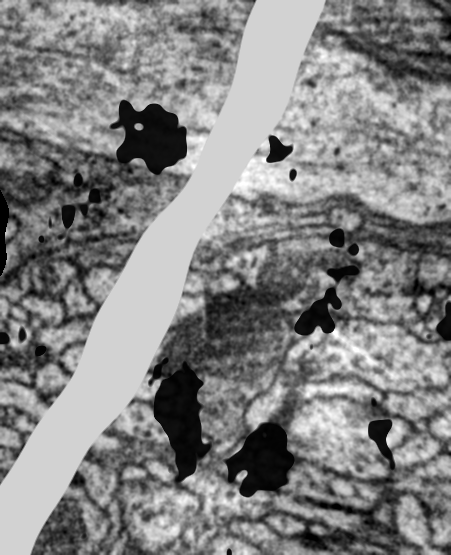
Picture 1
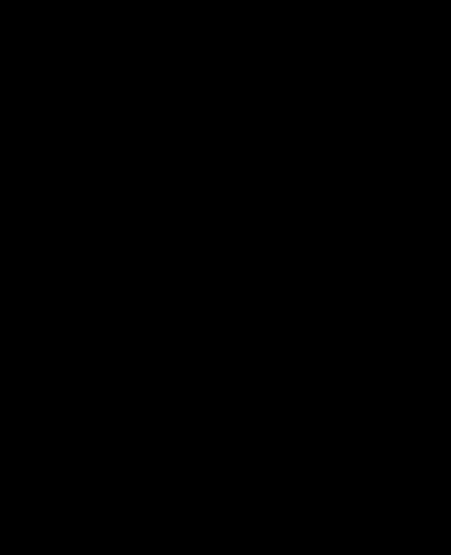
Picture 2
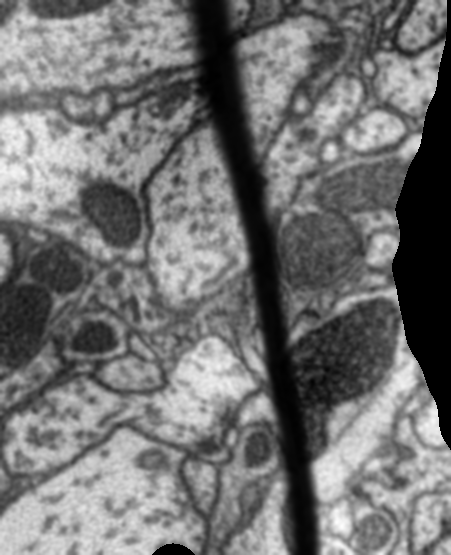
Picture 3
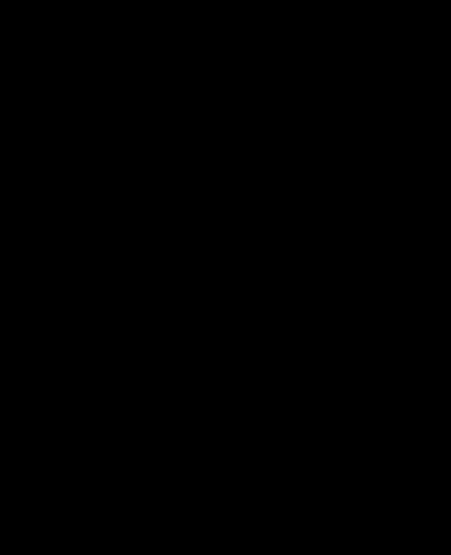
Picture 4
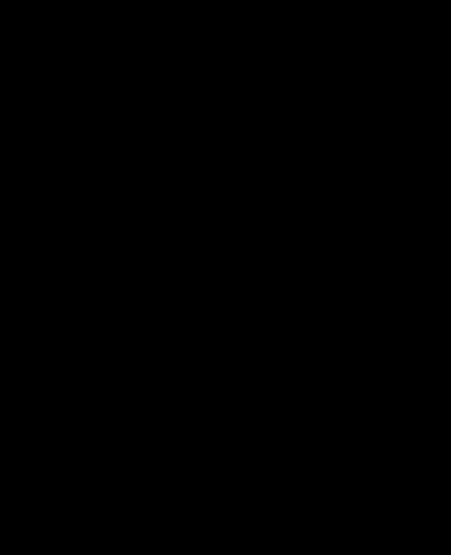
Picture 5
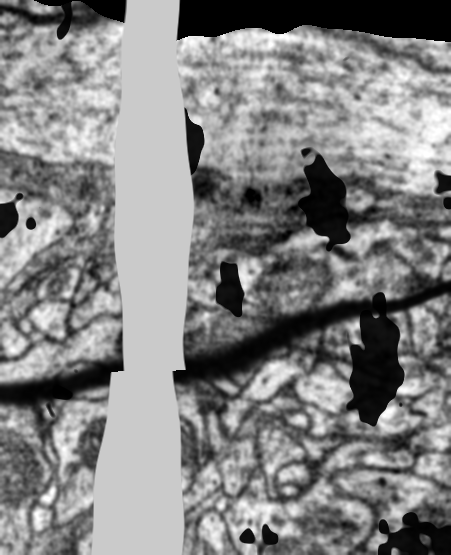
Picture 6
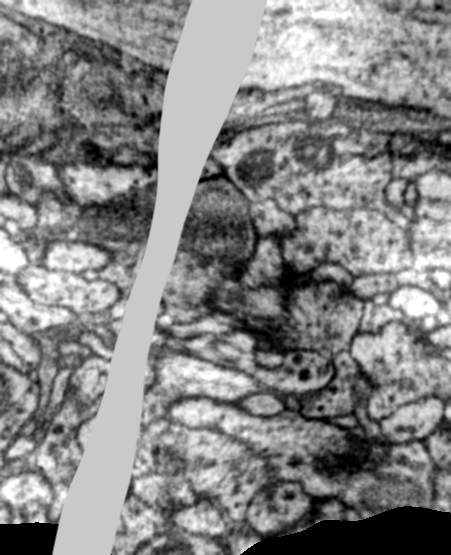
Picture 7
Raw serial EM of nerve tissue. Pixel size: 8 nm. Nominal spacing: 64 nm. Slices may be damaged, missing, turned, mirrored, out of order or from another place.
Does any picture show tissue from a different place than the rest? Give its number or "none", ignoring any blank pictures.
3

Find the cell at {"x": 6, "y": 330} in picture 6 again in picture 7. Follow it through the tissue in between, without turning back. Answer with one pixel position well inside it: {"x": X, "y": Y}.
{"x": 7, "y": 256}

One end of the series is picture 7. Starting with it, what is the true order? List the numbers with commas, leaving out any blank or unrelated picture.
7, 1, 6

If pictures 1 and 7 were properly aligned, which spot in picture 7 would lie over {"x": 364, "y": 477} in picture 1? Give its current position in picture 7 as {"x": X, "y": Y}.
{"x": 336, "y": 357}

